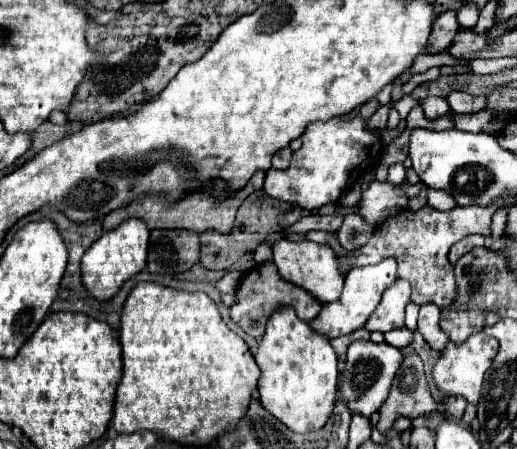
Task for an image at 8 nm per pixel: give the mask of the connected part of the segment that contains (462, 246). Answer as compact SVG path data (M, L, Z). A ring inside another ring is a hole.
M469 235L469 237L461 239L461 241L457 241L449 249L449 261L451 261L451 265L455 265L465 253L473 251L475 247L483 247L483 245L485 245L485 237L481 237L481 235Z

